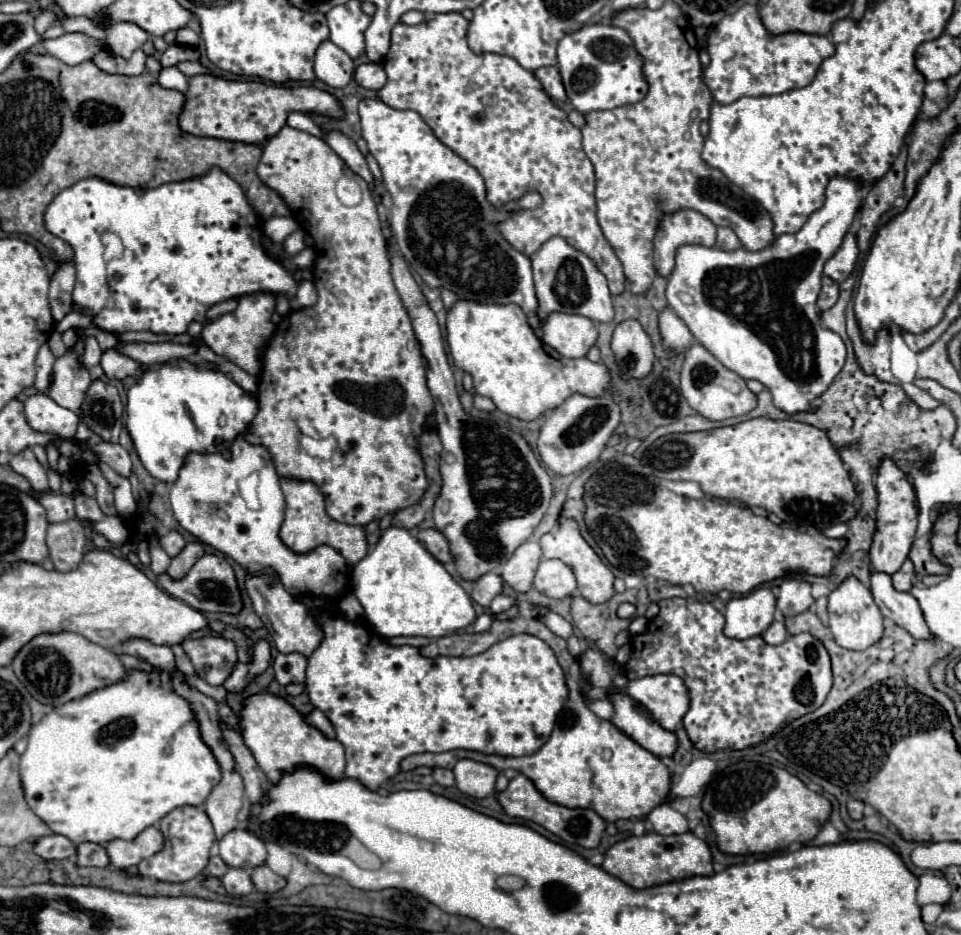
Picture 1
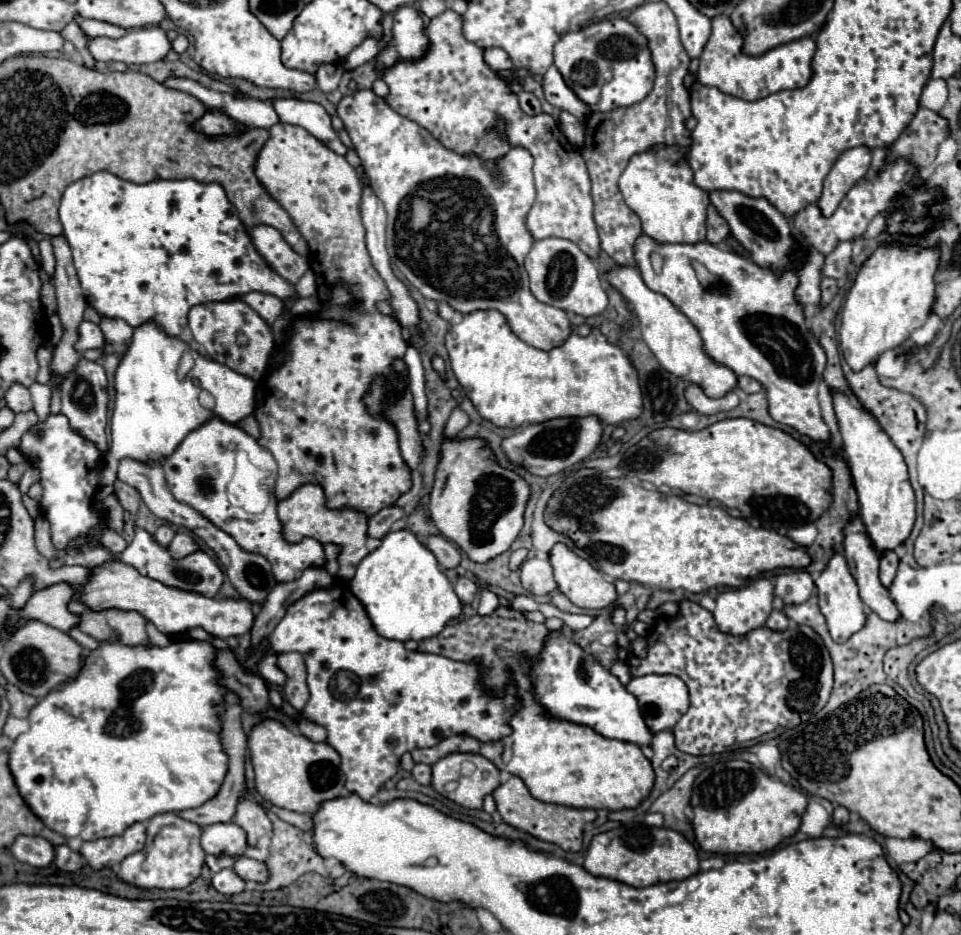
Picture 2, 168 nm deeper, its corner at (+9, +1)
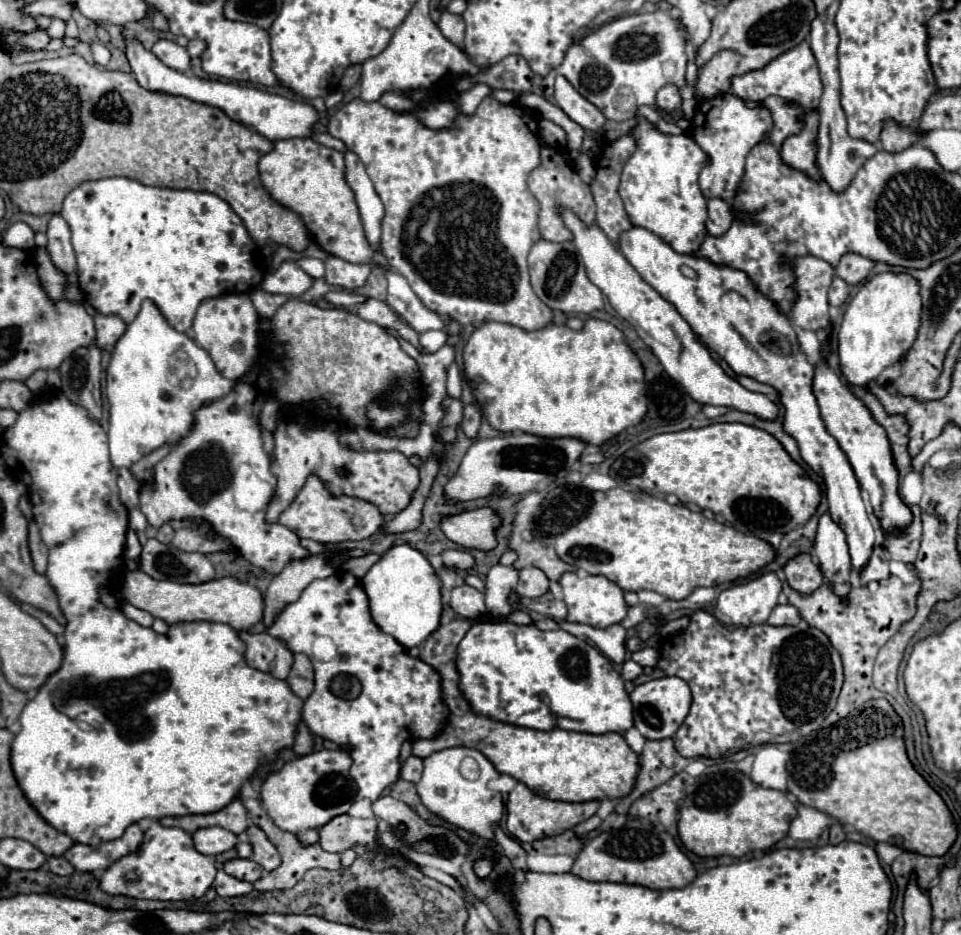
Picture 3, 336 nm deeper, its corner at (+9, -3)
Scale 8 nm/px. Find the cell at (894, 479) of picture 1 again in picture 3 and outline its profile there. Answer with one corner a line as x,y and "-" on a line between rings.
828,359
816,361
814,369
816,373
812,387
828,433
838,441
838,445
846,453
860,487
868,491
880,529
888,533
898,533
912,521
912,513
898,495
898,471
894,469
894,465
890,465
890,445
886,445
886,433
882,433
882,429
874,425
870,413
866,413
866,405
862,405
862,401
858,401
858,397
852,395
852,391
844,385
842,377
828,363

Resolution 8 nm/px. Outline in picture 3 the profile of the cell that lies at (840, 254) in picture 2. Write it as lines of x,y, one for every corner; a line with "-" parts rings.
846,253
846,257
842,257
842,261
838,263
838,269
834,269
834,271
846,283
858,285
868,279
872,267
874,267
874,261
870,261
862,255
856,255
856,253

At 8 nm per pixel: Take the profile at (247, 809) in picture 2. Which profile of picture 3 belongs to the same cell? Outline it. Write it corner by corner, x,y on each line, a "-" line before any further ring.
250,825
248,831
250,833
250,843
254,845
254,855
252,859
264,869
264,871
274,871
280,865
280,853
278,849
268,841
268,837
262,833
262,829
258,829
256,825

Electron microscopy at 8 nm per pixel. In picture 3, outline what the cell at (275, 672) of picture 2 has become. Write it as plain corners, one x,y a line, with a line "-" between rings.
240,633
246,643
246,661
250,667
270,673
278,679
286,679
292,669
292,651
282,639
276,639
268,633

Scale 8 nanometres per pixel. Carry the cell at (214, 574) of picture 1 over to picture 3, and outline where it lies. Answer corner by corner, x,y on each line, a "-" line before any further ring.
148,539
140,561
126,561
128,569
140,569
154,579
170,579
176,583
202,583
214,579
214,567
202,553
186,553
158,539

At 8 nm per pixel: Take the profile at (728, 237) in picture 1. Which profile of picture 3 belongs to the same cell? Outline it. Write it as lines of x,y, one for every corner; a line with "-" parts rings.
708,199
708,219
712,223
706,223
706,229
710,235
718,237
722,233
726,233
726,229
730,229
732,225
732,209
724,199

